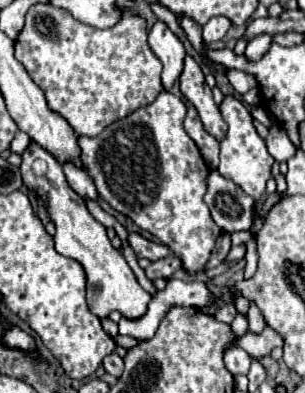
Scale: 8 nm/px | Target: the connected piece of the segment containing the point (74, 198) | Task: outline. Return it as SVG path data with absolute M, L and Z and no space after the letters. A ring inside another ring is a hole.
M31 142L31 146L23 152L23 164L21 164L21 174L23 174L23 184L29 188L29 192L35 192L45 204L51 214L51 220L57 226L55 232L55 250L67 258L77 260L85 274L87 274L87 304L89 310L105 318L109 312L117 310L129 320L139 320L147 312L147 304L151 302L151 294L143 290L143 286L137 282L137 276L129 268L127 260L119 250L111 246L111 240L107 238L105 226L99 224L87 210L85 202L77 192L71 190L71 186L65 180L65 174L61 170L61 164L55 160L53 154L43 150L39 144ZM43 160L47 164L45 174L37 176L33 172L33 162Z

